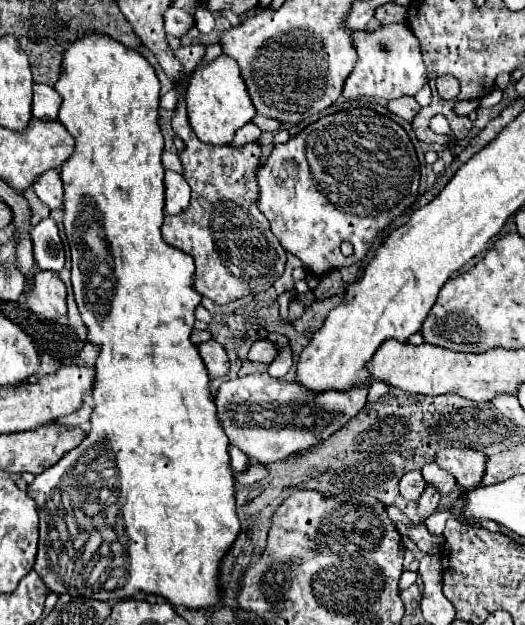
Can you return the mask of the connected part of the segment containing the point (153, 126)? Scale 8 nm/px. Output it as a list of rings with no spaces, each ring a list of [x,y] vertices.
[[[88,33],[86,37],[74,41],[68,45],[68,49],[62,55],[62,71],[60,79],[54,85],[56,91],[62,95],[62,107],[60,107],[60,123],[68,129],[68,133],[76,139],[76,149],[60,169],[62,183],[64,183],[64,229],[66,237],[70,243],[70,253],[72,253],[72,289],[74,297],[82,315],[82,321],[88,329],[88,341],[100,343],[102,351],[96,359],[96,381],[94,381],[94,411],[90,417],[90,433],[84,437],[84,441],[72,449],[68,455],[64,455],[56,465],[48,467],[36,479],[28,485],[28,495],[36,501],[38,505],[38,515],[40,515],[40,543],[38,543],[38,555],[34,563],[34,571],[44,579],[46,587],[58,595],[70,593],[70,595],[88,595],[90,599],[100,599],[100,601],[118,601],[118,591],[110,591],[106,587],[106,579],[102,579],[102,563],[98,563],[98,555],[88,555],[86,547],[78,547],[78,543],[70,543],[70,535],[66,535],[66,527],[62,523],[54,523],[50,519],[50,503],[58,499],[58,495],[66,495],[70,487],[80,487],[80,477],[88,473],[96,475],[122,475],[122,471],[138,471],[138,475],[158,475],[158,503],[162,503],[162,511],[158,511],[158,555],[142,555],[142,559],[134,559],[134,567],[130,567],[130,579],[126,579],[126,587],[122,587],[122,597],[130,597],[138,591],[146,593],[156,593],[166,597],[174,607],[184,605],[190,609],[204,609],[210,607],[218,601],[218,565],[222,555],[228,551],[228,547],[234,543],[238,531],[240,531],[240,521],[236,517],[236,501],[234,501],[234,473],[230,469],[230,457],[228,457],[228,439],[222,427],[216,421],[216,407],[208,391],[210,377],[206,373],[206,367],[198,355],[196,345],[190,341],[190,333],[194,327],[194,309],[200,305],[200,295],[194,289],[194,261],[190,255],[170,247],[162,235],[160,235],[160,225],[164,219],[164,167],[160,161],[160,155],[164,151],[164,139],[162,131],[158,127],[158,107],[160,107],[160,81],[156,77],[154,67],[134,49],[122,47],[116,39],[100,33]]]

